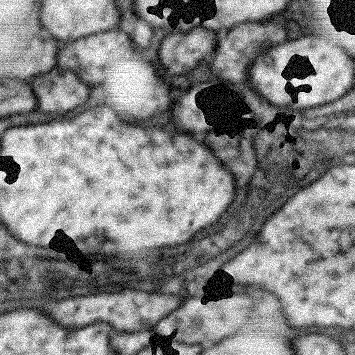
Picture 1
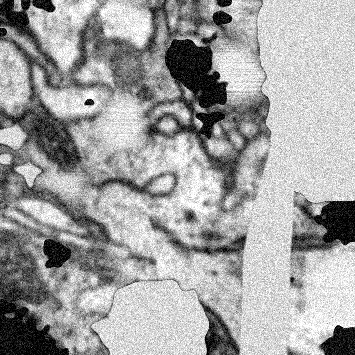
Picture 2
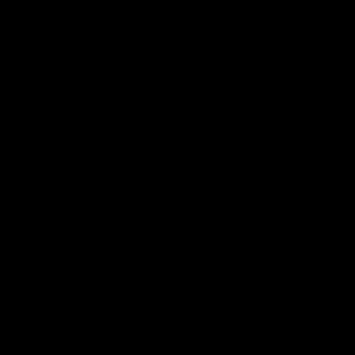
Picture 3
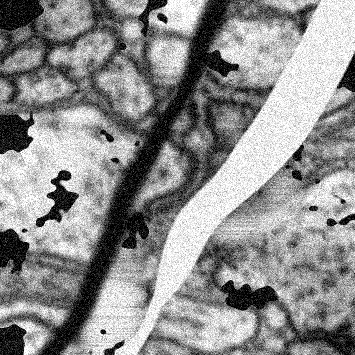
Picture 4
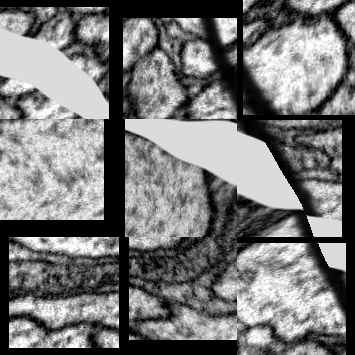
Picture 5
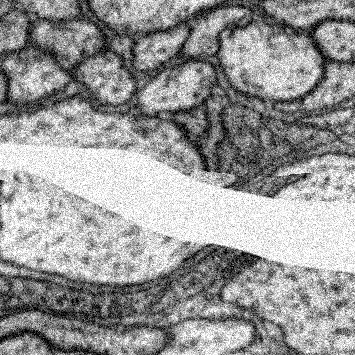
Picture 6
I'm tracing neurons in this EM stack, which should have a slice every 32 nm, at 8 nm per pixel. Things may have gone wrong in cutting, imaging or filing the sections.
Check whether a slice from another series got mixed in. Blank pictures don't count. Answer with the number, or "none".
2

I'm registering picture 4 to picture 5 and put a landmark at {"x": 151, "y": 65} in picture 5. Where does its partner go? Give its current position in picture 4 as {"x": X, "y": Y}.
{"x": 111, "y": 70}

